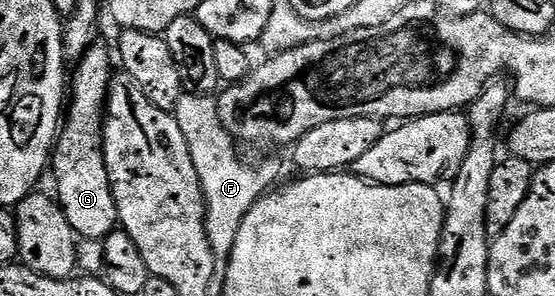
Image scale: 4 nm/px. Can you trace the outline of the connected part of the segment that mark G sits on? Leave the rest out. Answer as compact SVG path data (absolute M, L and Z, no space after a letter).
M94 42L76 61L74 68L77 69L71 72L67 111L51 153L51 172L53 168L53 180L57 183L55 199L80 239L104 241L119 224L103 147L105 102L109 98L109 83L115 75L115 64L113 68L109 52L101 42Z

